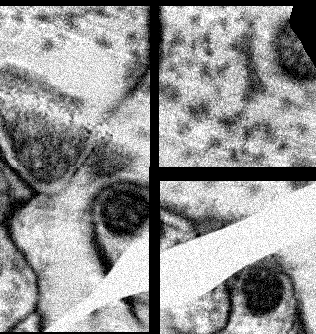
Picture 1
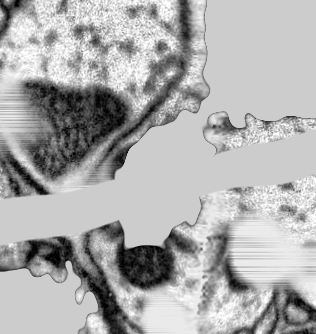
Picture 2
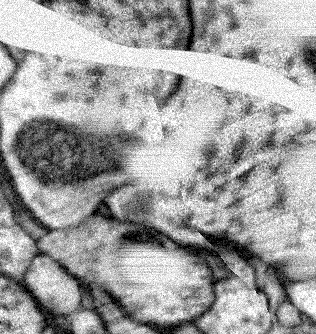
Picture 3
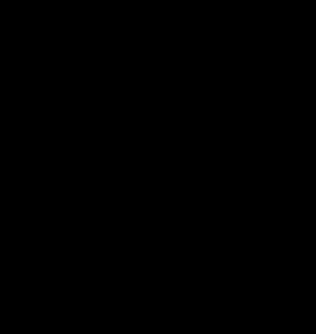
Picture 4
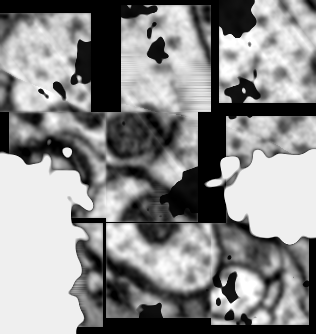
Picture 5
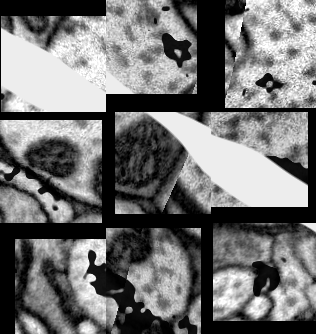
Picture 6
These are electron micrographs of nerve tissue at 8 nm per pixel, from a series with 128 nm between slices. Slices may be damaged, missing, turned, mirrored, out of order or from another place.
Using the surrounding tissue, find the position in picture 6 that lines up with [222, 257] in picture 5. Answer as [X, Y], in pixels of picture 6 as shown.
[190, 282]

